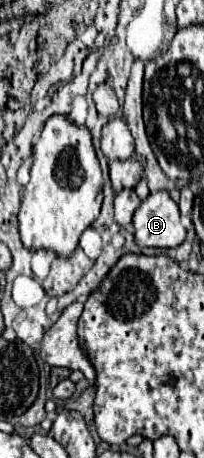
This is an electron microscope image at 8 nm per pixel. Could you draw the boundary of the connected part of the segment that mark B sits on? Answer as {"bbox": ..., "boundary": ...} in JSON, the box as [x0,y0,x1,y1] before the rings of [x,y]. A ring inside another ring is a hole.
{"bbox":[134,191,186,247],"boundary":[[[168,191],[150,193],[134,213],[136,243],[140,247],[178,247],[186,239],[178,205]]]}

